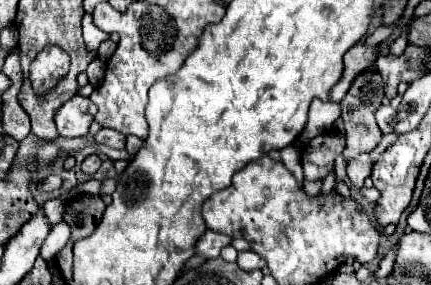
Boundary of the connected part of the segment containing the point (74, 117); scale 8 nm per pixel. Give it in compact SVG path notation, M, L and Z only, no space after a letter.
M75 94L57 110L55 124L61 136L77 138L89 132L89 124L93 122L95 114L97 114L97 106L89 98Z

